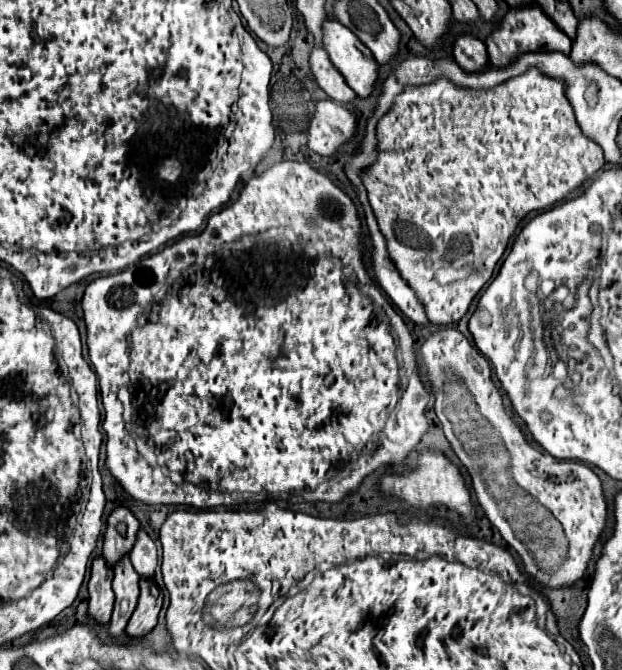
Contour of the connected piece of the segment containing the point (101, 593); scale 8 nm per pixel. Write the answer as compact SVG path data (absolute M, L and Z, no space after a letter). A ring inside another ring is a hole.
M97 557L93 561L93 567L91 567L87 615L101 625L109 623L111 611L113 611L115 595L113 595L113 589L111 589L111 581L113 581L113 569L107 567L103 557Z

